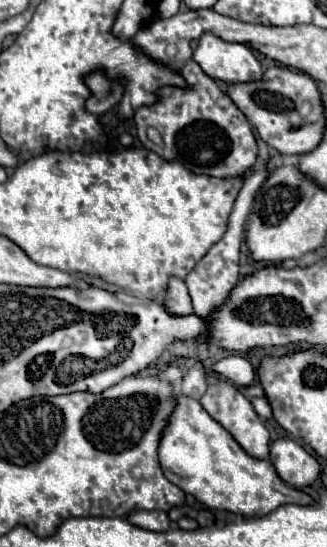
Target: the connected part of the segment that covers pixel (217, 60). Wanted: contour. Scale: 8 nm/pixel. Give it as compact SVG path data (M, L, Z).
M203 33L199 37L193 59L219 83L247 83L263 77L261 65L247 45L225 41L213 33Z

